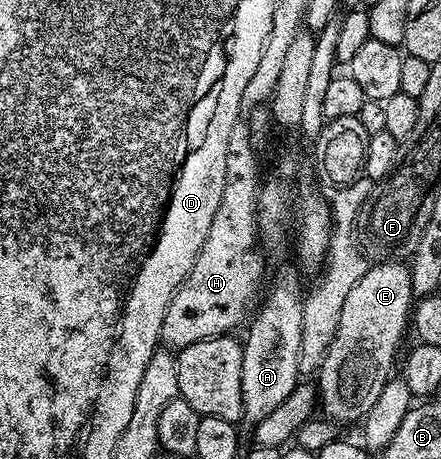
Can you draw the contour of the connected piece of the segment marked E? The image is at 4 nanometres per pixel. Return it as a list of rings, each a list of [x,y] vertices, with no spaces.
[[[378,261],[367,266],[364,277],[352,285],[348,298],[344,300],[344,309],[340,313],[340,325],[336,327],[336,337],[324,357],[322,366],[316,372],[316,399],[325,418],[339,424],[357,424],[366,418],[368,409],[376,405],[380,389],[392,378],[390,371],[394,367],[394,357],[402,338],[408,335],[408,324],[412,319],[412,304],[416,296],[412,289],[412,277],[409,266],[402,261]]]

